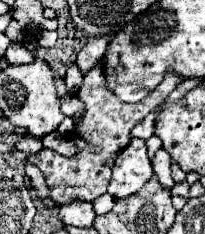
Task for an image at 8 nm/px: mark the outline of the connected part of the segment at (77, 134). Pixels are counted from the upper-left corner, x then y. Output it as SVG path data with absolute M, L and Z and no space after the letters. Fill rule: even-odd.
M100 58L96 66L88 70L84 76L82 88L76 92L76 96L84 102L86 112L80 118L74 118L74 130L70 132L72 142L76 144L76 154L74 156L62 156L50 148L42 148L38 154L26 156L30 164L34 164L46 180L46 186L50 190L50 198L56 204L66 204L74 198L78 200L88 200L92 202L100 194L106 192L110 176L112 176L112 164L116 156L128 146L130 142L130 132L132 128L148 114L152 112L158 104L166 100L166 96L182 82L182 78L176 72L166 72L164 80L140 102L128 104L122 102L108 86L106 86L106 72L104 72L104 60Z

